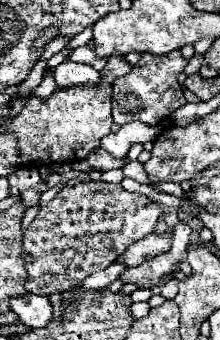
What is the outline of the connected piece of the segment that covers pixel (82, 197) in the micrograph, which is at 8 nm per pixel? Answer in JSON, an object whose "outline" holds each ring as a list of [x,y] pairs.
{"outline":[[[89,181],[89,183],[77,183],[61,189],[45,207],[41,207],[39,215],[23,233],[21,253],[27,269],[25,289],[35,295],[53,295],[53,293],[65,293],[75,289],[85,277],[117,261],[117,257],[121,257],[129,245],[153,233],[161,213],[163,213],[161,205],[153,203],[145,195],[129,193],[121,185],[113,185],[113,183]]]}

